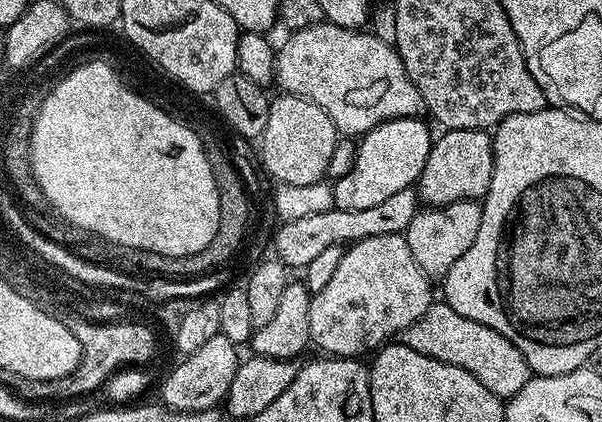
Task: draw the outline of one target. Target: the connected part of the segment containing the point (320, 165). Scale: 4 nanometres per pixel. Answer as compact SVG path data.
M292 93L271 97L269 107L269 123L265 123L263 136L258 138L259 157L263 160L263 169L280 185L300 185L301 183L317 183L327 177L329 159L333 159L333 151L341 140L341 134L335 128L333 119L317 103L313 103L308 97L295 97Z

